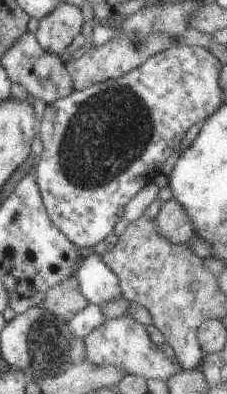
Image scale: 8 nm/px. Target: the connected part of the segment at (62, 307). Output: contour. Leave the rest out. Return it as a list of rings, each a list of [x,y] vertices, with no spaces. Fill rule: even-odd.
[[[73,274],[71,277],[64,279],[60,284],[52,287],[38,306],[52,313],[60,320],[68,322],[78,311],[86,307],[88,303],[80,292],[77,280]]]

